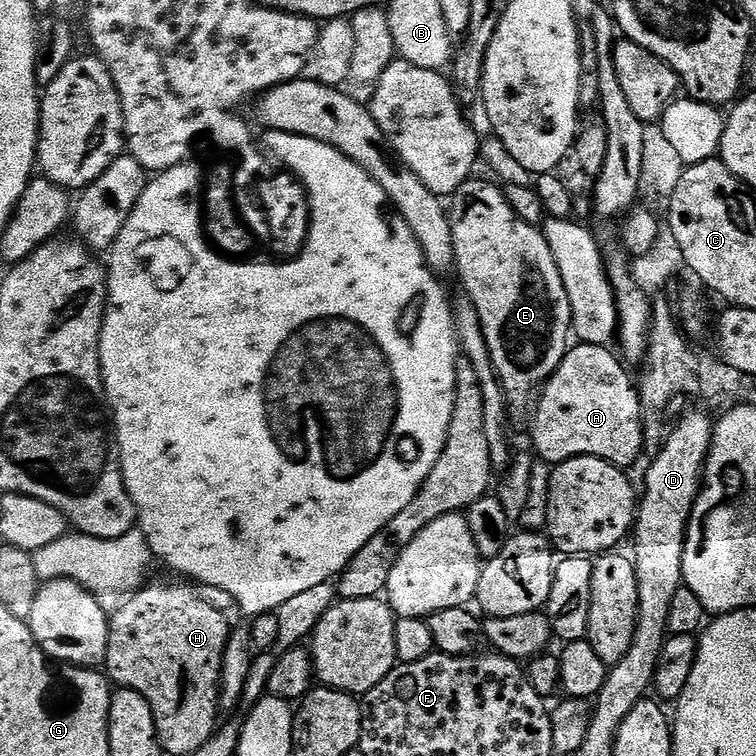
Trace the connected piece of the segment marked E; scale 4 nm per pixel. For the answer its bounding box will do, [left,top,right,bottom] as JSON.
[450,179,572,394]

